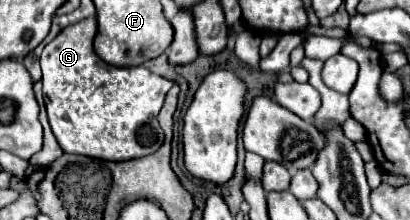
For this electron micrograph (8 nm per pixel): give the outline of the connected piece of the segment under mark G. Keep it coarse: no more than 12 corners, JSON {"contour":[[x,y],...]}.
{"contour":[[95,17],[41,53],[63,153],[151,155],[173,83],[93,51]]}

